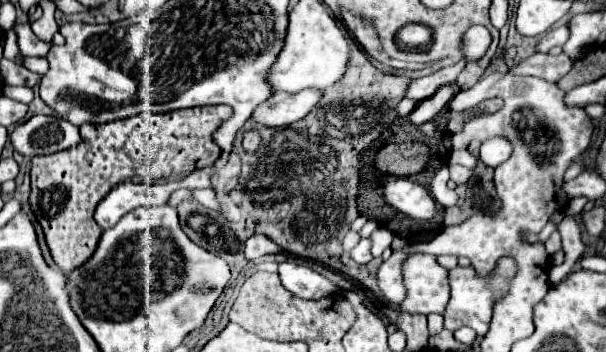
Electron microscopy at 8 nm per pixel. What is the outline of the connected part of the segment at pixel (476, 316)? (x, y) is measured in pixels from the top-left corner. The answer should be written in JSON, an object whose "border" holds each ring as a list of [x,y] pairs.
{"border":[[[499,262],[495,274],[491,274],[489,278],[481,280],[477,276],[477,272],[469,266],[469,268],[453,268],[449,272],[449,284],[451,284],[451,300],[443,312],[445,316],[445,328],[447,330],[457,330],[461,326],[469,326],[473,328],[479,336],[483,336],[489,330],[489,322],[491,322],[491,314],[493,314],[493,302],[497,302],[499,298],[503,298],[509,292],[509,264]]]}

